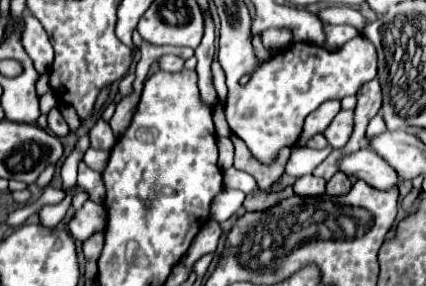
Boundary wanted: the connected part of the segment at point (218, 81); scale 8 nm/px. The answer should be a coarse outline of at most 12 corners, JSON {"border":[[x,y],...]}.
{"border":[[217,59],[211,65],[211,79],[217,95],[227,97],[225,73]]}

